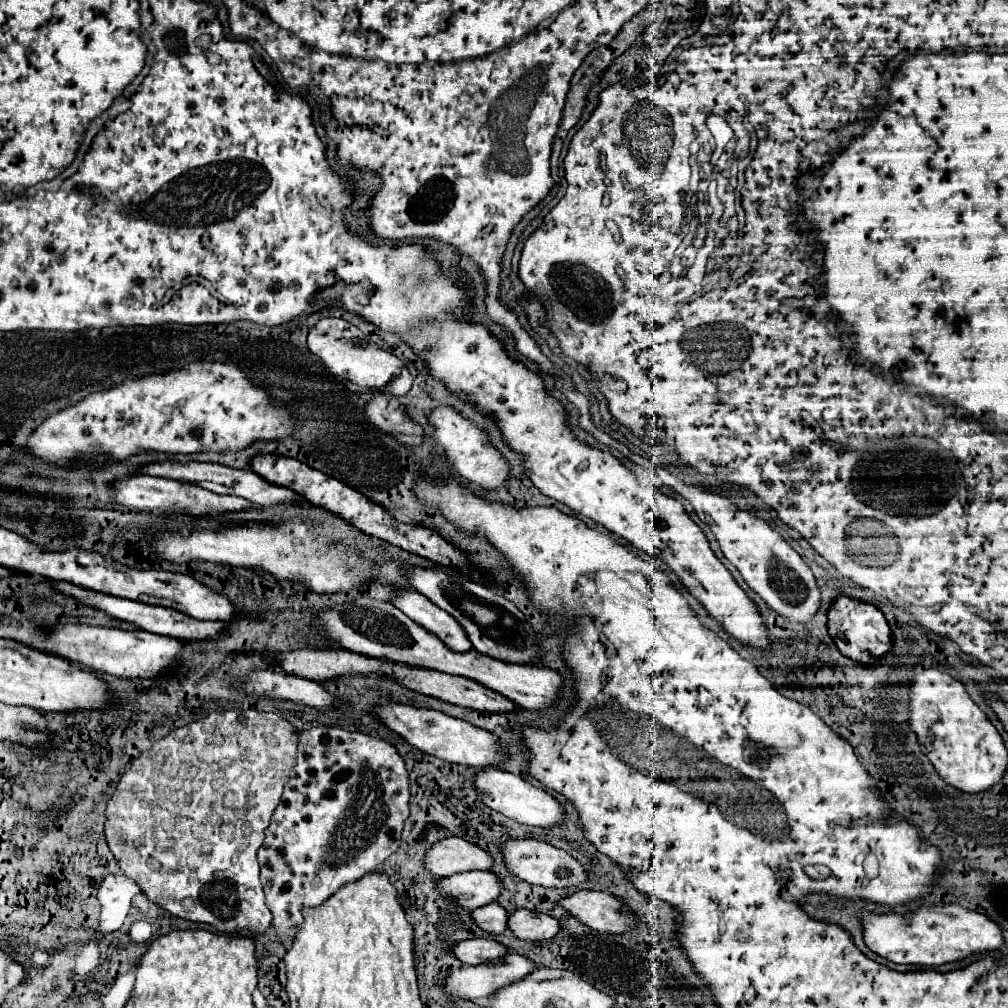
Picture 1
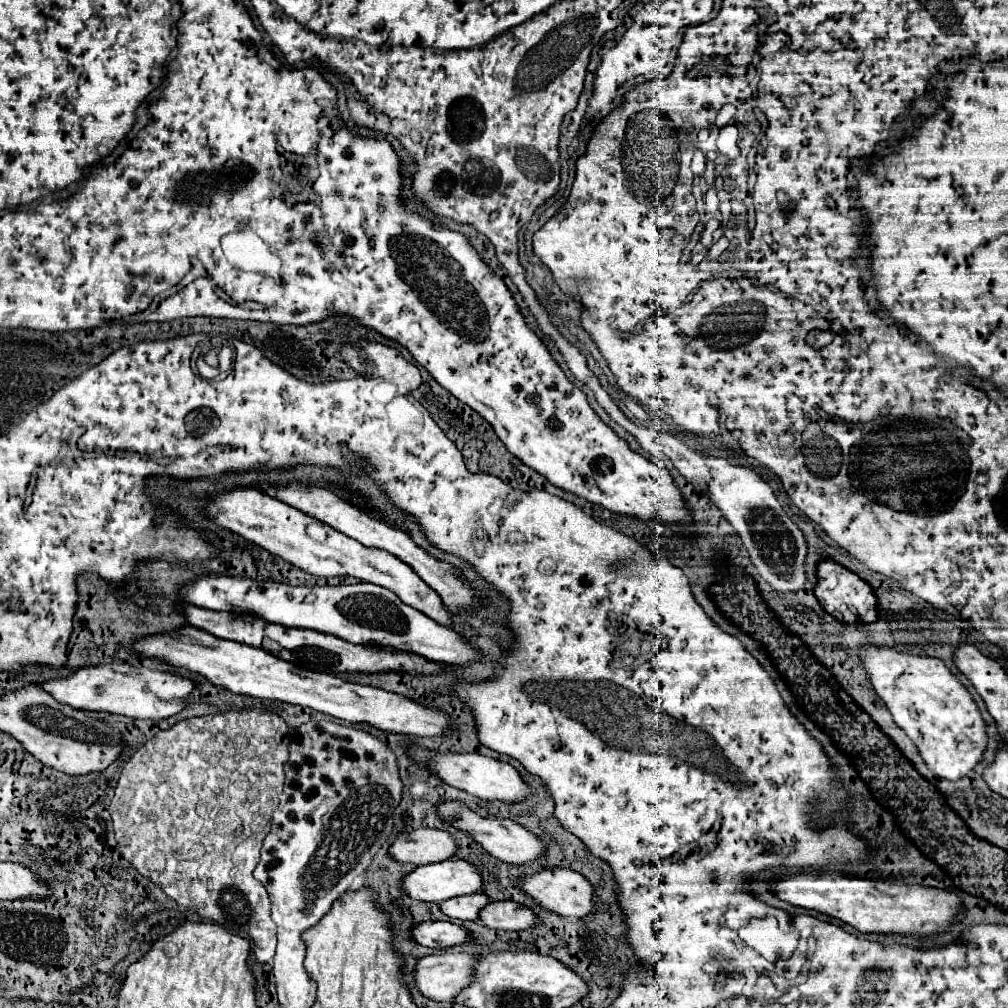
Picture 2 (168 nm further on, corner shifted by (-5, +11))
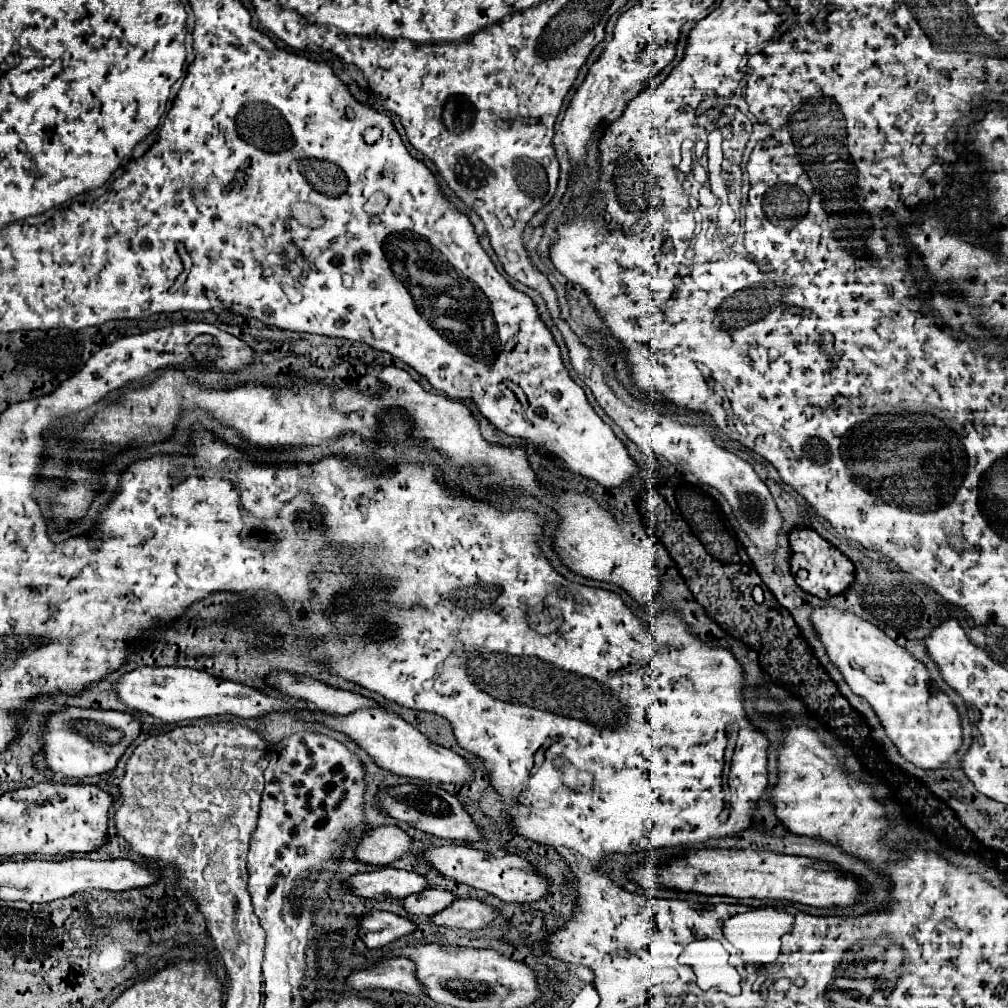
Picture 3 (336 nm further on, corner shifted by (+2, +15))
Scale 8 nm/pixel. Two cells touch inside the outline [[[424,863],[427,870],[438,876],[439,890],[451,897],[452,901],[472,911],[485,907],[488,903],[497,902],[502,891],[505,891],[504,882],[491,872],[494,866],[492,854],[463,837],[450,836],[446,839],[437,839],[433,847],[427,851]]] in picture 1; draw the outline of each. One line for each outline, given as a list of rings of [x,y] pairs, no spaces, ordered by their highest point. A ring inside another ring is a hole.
[[[450,836],[437,839],[427,851],[424,863],[427,870],[438,878],[450,877],[466,871],[491,871],[494,866],[493,856],[477,843]]]
[[[480,870],[439,878],[437,886],[452,901],[472,911],[497,902],[505,891],[504,882],[495,873]]]

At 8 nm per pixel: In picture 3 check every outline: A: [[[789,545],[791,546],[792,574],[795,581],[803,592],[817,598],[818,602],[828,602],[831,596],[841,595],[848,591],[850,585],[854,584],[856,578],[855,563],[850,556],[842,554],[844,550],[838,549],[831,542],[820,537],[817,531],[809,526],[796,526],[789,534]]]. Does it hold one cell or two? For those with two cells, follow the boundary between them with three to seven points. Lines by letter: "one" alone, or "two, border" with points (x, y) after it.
A: one

